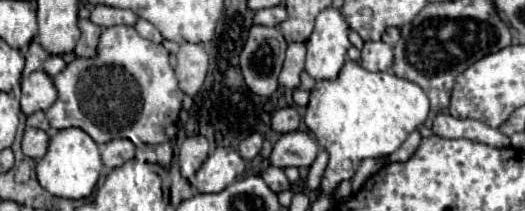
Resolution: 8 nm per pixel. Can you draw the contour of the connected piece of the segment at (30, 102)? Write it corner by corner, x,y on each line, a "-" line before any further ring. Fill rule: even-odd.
36,70
22,78
22,96
20,96
20,106
26,116
38,112
38,110
48,110
52,102
56,102
56,86
52,78
44,70

